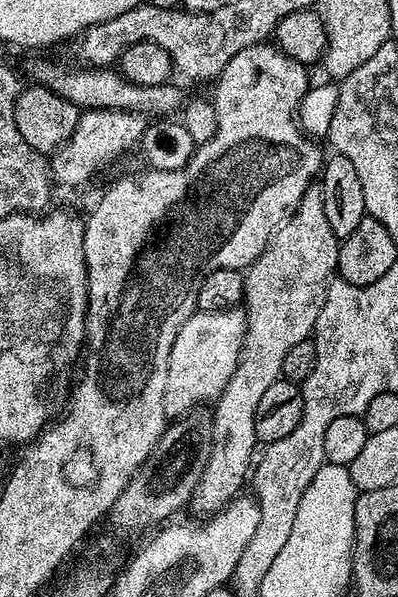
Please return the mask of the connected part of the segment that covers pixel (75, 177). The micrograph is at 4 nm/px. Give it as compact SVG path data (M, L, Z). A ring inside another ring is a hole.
M105 107L83 110L72 137L68 137L66 144L49 156L48 166L53 182L62 187L84 186L109 159L116 158L129 147L137 148L147 126L147 120L133 111L107 111Z

